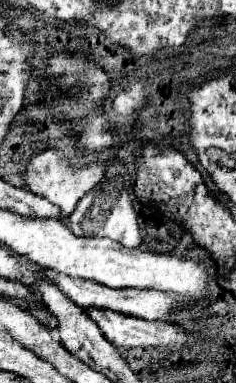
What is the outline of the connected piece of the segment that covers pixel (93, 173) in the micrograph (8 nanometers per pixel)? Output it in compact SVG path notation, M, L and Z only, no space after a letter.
M47 149L29 161L29 165L23 171L23 181L25 181L25 189L33 191L35 195L49 199L53 205L59 207L59 211L61 211L59 217L67 219L75 211L75 205L79 203L79 199L83 199L101 181L103 173L105 173L105 165L101 165L101 163L85 165L81 169L73 169L73 167L65 165L65 161L61 161L57 151Z

